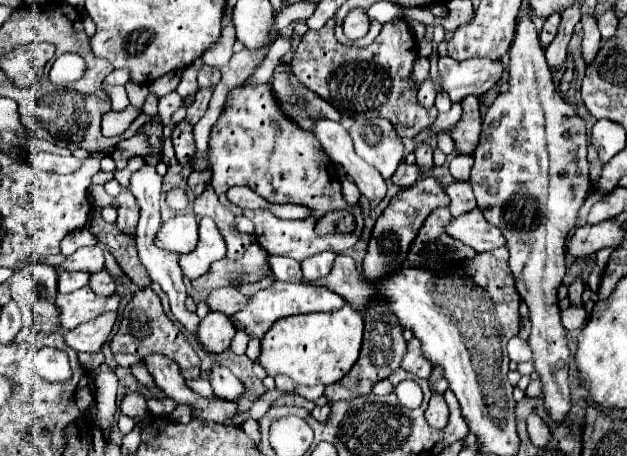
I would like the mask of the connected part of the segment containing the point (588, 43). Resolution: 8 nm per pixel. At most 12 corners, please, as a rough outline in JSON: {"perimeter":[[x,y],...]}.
{"perimeter":[[592,17],[582,19],[582,59],[592,63],[600,51],[600,31]]}

